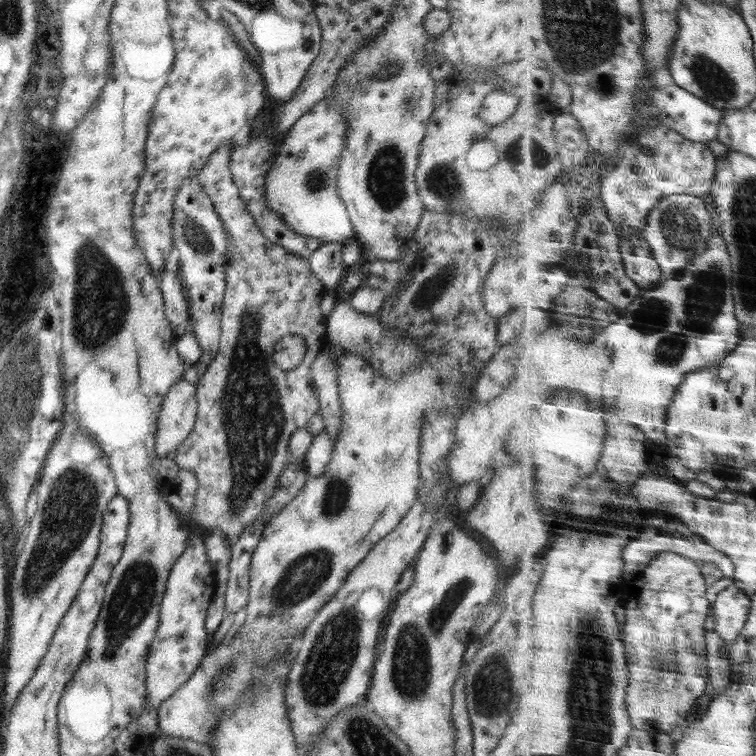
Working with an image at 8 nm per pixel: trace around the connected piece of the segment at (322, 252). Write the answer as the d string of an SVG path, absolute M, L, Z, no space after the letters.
M340 241L323 244L318 250L314 250L308 259L310 269L326 288L346 271L342 258L344 246L345 243Z

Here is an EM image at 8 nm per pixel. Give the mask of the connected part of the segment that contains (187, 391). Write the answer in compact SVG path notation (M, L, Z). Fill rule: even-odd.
M184 378L174 381L163 400L154 447L158 458L175 451L188 438L197 419L195 386Z

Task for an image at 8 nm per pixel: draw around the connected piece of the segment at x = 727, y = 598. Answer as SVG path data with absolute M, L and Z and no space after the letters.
M731 585L718 594L714 603L715 630L734 645L740 640L752 614L752 598L738 586Z

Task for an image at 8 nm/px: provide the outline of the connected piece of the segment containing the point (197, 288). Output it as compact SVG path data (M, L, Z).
M193 179L185 183L174 196L174 216L172 216L172 235L174 247L179 250L179 280L183 288L188 290L192 300L190 307L190 331L197 338L200 348L210 356L217 353L222 332L221 319L223 318L223 298L226 282L226 264L230 251L228 231L224 221L216 213L212 199L205 190Z

